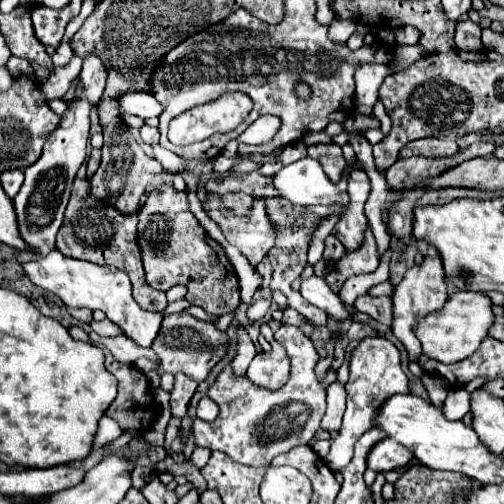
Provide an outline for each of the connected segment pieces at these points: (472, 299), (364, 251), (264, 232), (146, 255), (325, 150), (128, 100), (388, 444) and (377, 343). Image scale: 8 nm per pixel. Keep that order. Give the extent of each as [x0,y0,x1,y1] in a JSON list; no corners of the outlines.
[[413,292,493,364],[325,228,379,294],[215,196,275,266],[139,184,239,316],[309,144,345,184],[117,92,163,118],[367,438,415,472],[325,336,409,470]]

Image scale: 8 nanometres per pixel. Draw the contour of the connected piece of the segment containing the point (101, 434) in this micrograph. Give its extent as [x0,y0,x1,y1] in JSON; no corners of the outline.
[93,416,123,450]

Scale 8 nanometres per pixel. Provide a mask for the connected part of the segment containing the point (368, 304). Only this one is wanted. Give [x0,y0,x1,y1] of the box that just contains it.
[355,294,393,326]

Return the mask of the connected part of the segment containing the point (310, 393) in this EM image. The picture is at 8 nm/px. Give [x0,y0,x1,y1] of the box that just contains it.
[193,326,333,468]

